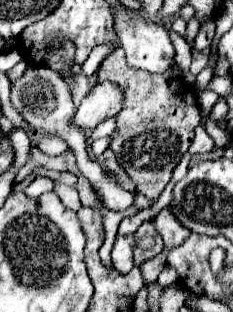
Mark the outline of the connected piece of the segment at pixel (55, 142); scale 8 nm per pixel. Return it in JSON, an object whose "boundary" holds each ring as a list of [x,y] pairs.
{"boundary":[[[60,137],[42,138],[39,149],[48,156],[58,156],[68,148],[67,143]]]}

